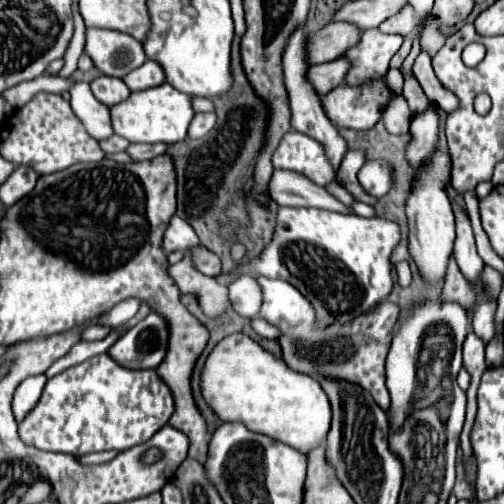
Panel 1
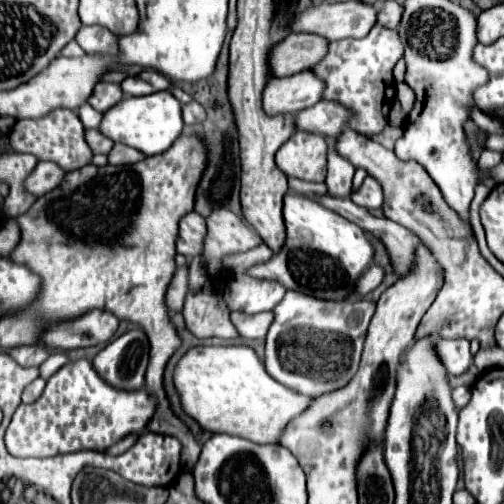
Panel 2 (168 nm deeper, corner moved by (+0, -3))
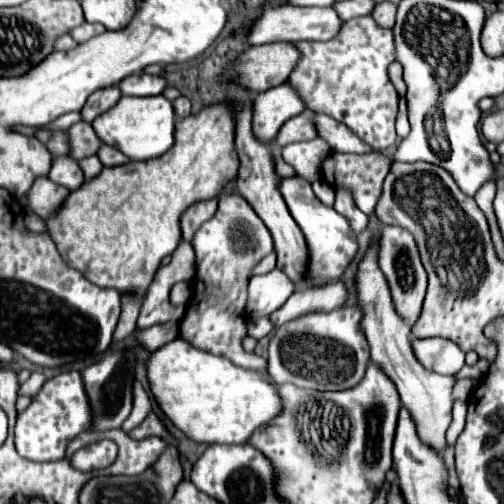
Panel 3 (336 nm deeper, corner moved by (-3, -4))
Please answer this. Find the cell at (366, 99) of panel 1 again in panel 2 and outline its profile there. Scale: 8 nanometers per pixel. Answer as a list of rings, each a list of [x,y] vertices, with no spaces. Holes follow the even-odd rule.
[[[318,101],[294,115],[296,131],[318,133],[324,137],[338,137],[350,119],[348,109],[332,101]]]

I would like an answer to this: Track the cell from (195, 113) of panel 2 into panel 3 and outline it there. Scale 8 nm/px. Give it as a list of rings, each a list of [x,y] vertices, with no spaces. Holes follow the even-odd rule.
[[[185,96],[177,98],[177,100],[173,102],[173,106],[175,106],[175,116],[177,116],[177,120],[187,118],[187,116],[191,114],[191,102],[189,102],[189,98],[185,98]]]

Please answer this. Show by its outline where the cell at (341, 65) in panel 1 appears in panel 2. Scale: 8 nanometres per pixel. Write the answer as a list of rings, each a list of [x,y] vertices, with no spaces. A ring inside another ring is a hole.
[[[310,71],[268,81],[264,89],[264,113],[268,117],[298,113],[322,99],[324,83]]]

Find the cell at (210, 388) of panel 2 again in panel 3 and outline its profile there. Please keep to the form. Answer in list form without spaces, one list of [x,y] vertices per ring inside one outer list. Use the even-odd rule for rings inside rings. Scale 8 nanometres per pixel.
[[[177,338],[155,350],[147,362],[151,390],[169,416],[191,440],[205,444],[245,444],[251,434],[283,412],[283,402],[267,372],[245,370],[225,356],[199,350]]]

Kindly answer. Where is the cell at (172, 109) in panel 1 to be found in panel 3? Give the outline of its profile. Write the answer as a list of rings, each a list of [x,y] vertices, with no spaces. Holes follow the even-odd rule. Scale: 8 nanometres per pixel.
[[[121,96],[111,110],[95,118],[93,128],[105,144],[119,148],[131,160],[151,160],[159,158],[175,144],[175,110],[165,96]]]

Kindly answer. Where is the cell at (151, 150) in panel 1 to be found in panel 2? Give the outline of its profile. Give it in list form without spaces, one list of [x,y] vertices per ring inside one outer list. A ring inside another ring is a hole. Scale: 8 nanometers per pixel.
[[[116,143],[112,147],[112,153],[108,153],[110,165],[130,165],[130,163],[138,163],[142,159],[144,159],[144,155],[140,151],[132,149],[128,145],[120,145],[120,143]]]

